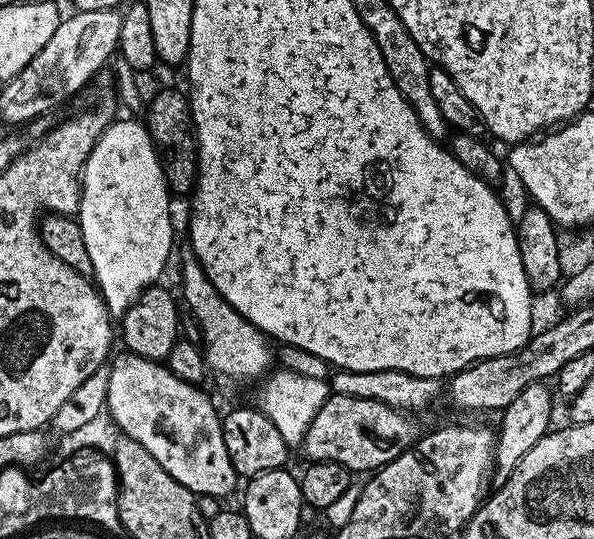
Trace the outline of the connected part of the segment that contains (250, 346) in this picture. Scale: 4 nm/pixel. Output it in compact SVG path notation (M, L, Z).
M187 257L182 263L180 299L185 310L187 307L194 314L194 319L202 330L200 343L204 348L206 366L213 374L215 371L222 379L231 379L234 383L246 383L249 379L261 380L271 370L271 340L262 334L259 327L249 323L240 313L236 313L236 309L232 309L228 301L224 301L222 294L212 285L212 281L208 281L204 269L193 257Z

